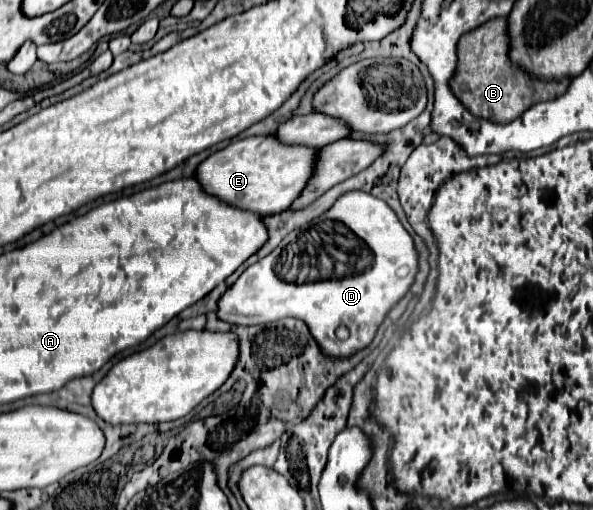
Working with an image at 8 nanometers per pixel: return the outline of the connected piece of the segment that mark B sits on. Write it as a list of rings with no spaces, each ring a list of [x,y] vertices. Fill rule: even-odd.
[[[495,17],[475,27],[471,33],[465,33],[457,45],[457,53],[459,67],[457,75],[451,81],[453,93],[473,115],[497,123],[509,123],[521,117],[531,105],[563,95],[571,83],[571,77],[563,77],[559,81],[541,79],[511,61],[507,17]]]

